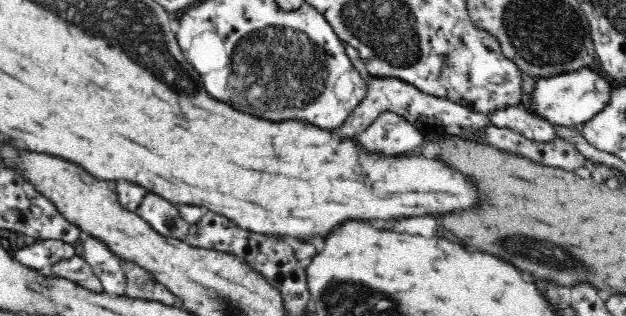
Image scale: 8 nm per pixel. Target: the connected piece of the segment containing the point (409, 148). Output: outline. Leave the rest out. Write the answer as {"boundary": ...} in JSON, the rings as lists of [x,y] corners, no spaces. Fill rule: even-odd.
{"boundary":[[[381,112],[369,126],[355,136],[355,139],[369,152],[379,154],[419,154],[425,144],[421,134],[411,120],[396,112]]]}

